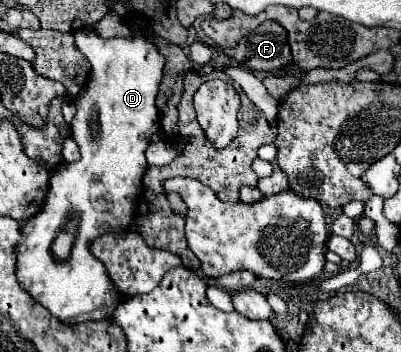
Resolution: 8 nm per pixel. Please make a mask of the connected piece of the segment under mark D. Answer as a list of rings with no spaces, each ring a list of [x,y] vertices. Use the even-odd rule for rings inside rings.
[[[135,25],[131,29],[137,35],[133,39],[101,39],[89,29],[73,33],[77,51],[91,63],[91,77],[75,99],[77,113],[71,123],[71,135],[79,145],[81,157],[75,163],[63,163],[51,173],[43,209],[21,223],[17,281],[63,323],[79,323],[85,315],[107,319],[121,303],[121,293],[89,247],[101,235],[129,231],[147,169],[145,149],[151,143],[153,131],[159,131],[155,99],[165,65],[165,57],[143,35],[143,29]],[[67,227],[73,227],[75,241],[69,257],[57,259],[51,245]]]

